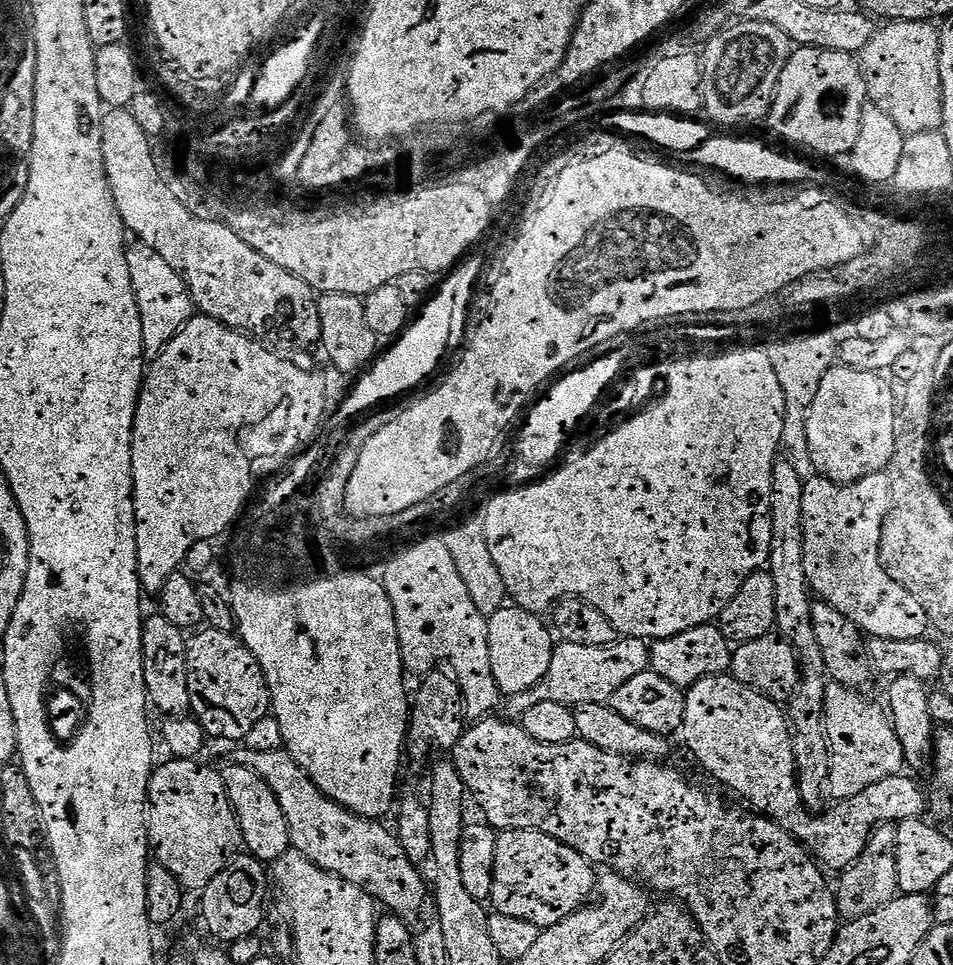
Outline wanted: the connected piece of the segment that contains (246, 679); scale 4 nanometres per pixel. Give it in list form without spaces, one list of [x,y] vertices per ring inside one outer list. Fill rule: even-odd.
[[[199,632],[187,641],[191,715],[204,727],[205,737],[243,742],[258,718],[270,712],[264,671],[258,658],[233,633],[232,637],[228,632]]]

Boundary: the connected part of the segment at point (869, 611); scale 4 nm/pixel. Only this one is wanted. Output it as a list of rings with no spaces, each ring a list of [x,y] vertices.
[[[875,472],[866,478],[862,478],[853,484],[835,484],[833,480],[827,480],[825,476],[819,474],[813,475],[811,478],[803,481],[803,494],[801,506],[801,534],[802,534],[802,566],[805,567],[805,578],[807,587],[811,589],[815,595],[819,597],[823,603],[834,606],[834,610],[838,610],[838,614],[842,614],[846,618],[850,618],[850,622],[854,622],[854,626],[858,626],[865,637],[886,638],[887,640],[919,640],[925,635],[924,631],[929,631],[928,615],[926,610],[918,602],[918,598],[912,592],[906,591],[902,586],[898,586],[898,582],[894,582],[894,578],[890,578],[886,574],[886,570],[880,561],[880,539],[882,538],[882,526],[884,519],[888,513],[888,504],[890,503],[890,482],[884,472]]]

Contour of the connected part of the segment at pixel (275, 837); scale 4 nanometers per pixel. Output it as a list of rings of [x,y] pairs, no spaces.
[[[229,762],[222,768],[226,794],[232,803],[236,821],[240,827],[240,839],[247,855],[261,862],[274,862],[282,858],[292,848],[290,830],[286,822],[286,814],[282,814],[282,806],[278,806],[278,798],[274,798],[274,790],[247,768],[235,762]]]

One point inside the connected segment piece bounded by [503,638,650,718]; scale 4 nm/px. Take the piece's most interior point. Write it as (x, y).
(578, 674)

